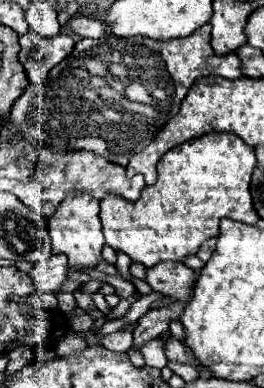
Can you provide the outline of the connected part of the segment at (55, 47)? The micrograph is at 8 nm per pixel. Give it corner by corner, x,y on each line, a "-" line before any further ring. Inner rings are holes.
28,30
24,36
20,36
18,60
22,62
30,84
40,84
48,78
50,70
72,52
72,48
72,36
56,34
52,38
44,38

